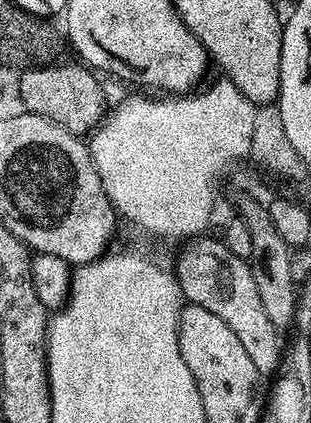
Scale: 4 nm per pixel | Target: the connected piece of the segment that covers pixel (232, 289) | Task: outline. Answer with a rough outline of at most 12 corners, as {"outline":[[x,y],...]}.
{"outline":[[221,240],[178,257],[183,298],[220,315],[273,378],[284,341],[250,261]]}

